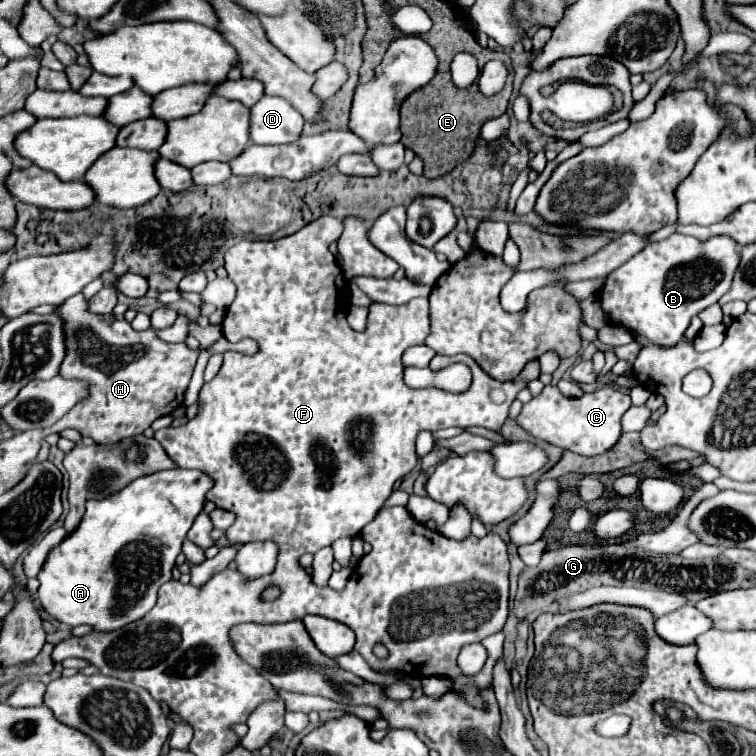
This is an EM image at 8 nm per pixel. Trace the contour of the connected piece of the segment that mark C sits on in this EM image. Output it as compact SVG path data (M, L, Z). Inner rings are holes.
M544 386L540 396L524 404L516 420L536 440L562 446L564 450L582 456L600 456L608 452L622 436L620 420L630 406L632 406L630 396L620 390L614 390L612 386L602 386L600 390L584 394L582 398L568 398L556 386Z

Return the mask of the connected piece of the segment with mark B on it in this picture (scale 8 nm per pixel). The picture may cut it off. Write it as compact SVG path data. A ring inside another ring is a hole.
M676 232L676 234L668 236L666 240L648 244L640 254L636 254L624 266L620 266L612 274L608 274L608 278L600 290L602 308L610 322L620 324L620 326L628 328L630 332L642 334L656 344L674 346L684 336L686 328L690 326L690 320L696 314L700 314L702 310L706 310L708 306L716 304L730 290L738 264L740 264L738 244L730 236L722 234L722 236L714 236L714 238L708 238L706 242L702 242L694 236Z

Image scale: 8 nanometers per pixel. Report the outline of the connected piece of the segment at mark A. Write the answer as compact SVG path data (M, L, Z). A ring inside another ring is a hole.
M162 470L148 474L126 486L120 494L104 500L86 502L86 514L78 528L54 546L38 574L38 600L42 608L58 622L68 626L88 624L96 632L120 630L130 622L144 618L158 600L158 588L172 578L172 566L182 552L182 542L192 528L194 518L204 508L204 496L212 488L212 480L200 470Z

